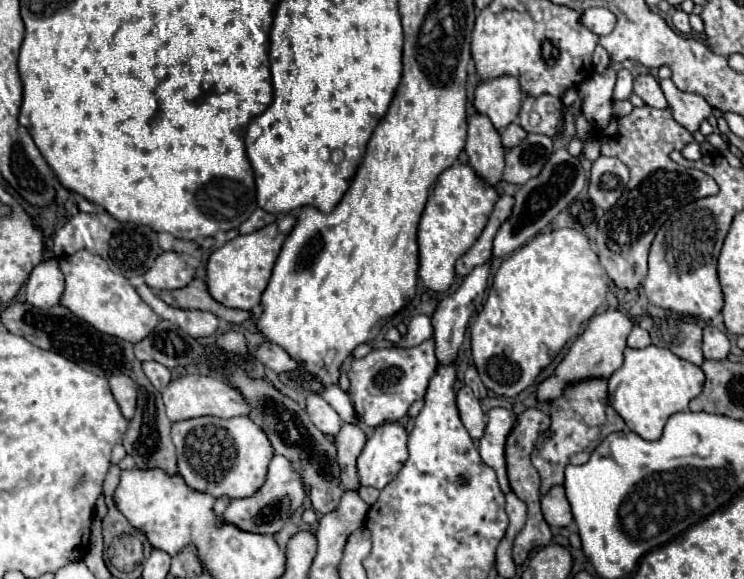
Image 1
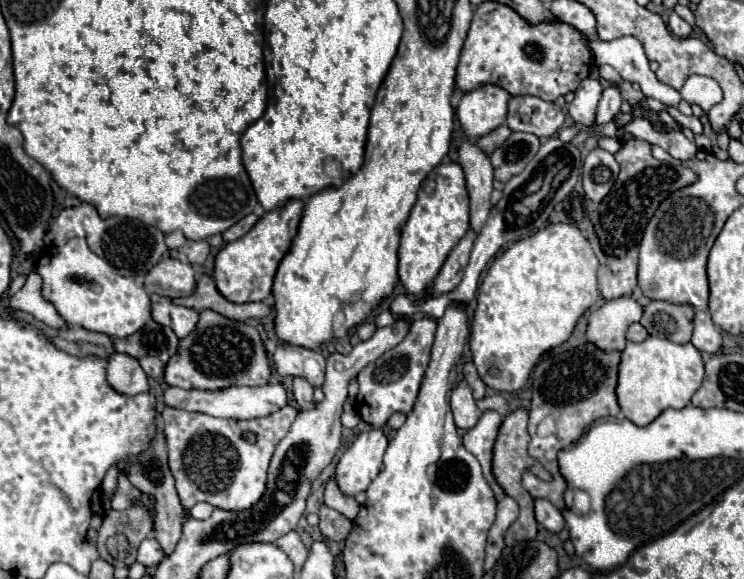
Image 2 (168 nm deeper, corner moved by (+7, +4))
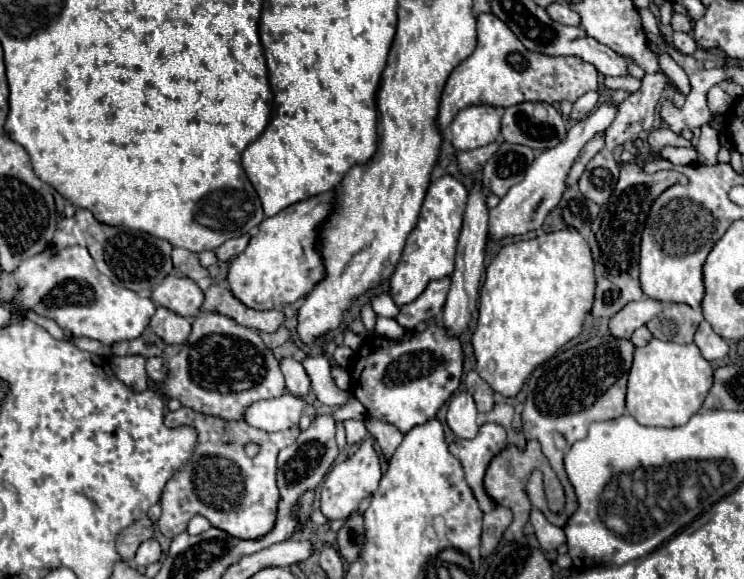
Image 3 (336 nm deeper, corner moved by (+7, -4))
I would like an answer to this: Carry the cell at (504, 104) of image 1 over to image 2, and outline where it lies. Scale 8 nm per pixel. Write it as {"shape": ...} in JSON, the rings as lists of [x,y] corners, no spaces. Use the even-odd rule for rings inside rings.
{"shape":[[[484,84],[462,96],[456,116],[468,138],[480,138],[504,124],[510,94],[498,84]]]}

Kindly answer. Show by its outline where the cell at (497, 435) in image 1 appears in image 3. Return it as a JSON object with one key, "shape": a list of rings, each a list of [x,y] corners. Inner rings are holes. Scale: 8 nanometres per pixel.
{"shape":[[[484,424],[476,438],[472,440],[454,440],[448,450],[452,456],[456,456],[462,464],[464,478],[468,486],[474,492],[474,498],[478,500],[478,506],[482,512],[490,512],[494,508],[494,502],[484,492],[484,474],[490,464],[490,460],[500,454],[506,448],[506,430],[500,424]]]}

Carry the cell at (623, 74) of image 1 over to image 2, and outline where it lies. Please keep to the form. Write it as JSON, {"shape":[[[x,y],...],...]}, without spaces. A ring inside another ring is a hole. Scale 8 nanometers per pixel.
{"shape":[[[610,84],[602,92],[602,98],[600,98],[600,104],[598,104],[598,114],[596,114],[596,124],[610,122],[614,118],[614,114],[620,110],[620,104],[622,104],[620,88],[614,86],[614,84]]]}

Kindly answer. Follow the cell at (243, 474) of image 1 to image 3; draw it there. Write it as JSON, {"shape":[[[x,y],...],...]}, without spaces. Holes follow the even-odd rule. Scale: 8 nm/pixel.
{"shape":[[[184,406],[176,412],[168,412],[164,422],[170,428],[196,428],[198,446],[188,466],[180,470],[164,488],[160,500],[162,516],[158,520],[160,532],[166,538],[174,538],[186,530],[192,516],[200,514],[208,518],[214,528],[224,530],[232,538],[258,540],[266,536],[274,528],[280,500],[280,492],[276,486],[276,456],[282,448],[290,446],[298,438],[300,428],[272,434],[252,428],[246,422],[224,422],[220,418],[200,414]],[[250,442],[260,446],[254,458],[246,456],[244,452],[244,446]]]}

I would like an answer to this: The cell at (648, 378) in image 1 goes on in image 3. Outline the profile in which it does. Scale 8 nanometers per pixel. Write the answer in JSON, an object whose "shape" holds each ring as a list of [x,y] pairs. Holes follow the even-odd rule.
{"shape":[[[652,338],[646,346],[636,348],[628,376],[626,410],[644,426],[684,426],[702,406],[712,388],[712,364],[702,358],[696,344],[676,344]]]}

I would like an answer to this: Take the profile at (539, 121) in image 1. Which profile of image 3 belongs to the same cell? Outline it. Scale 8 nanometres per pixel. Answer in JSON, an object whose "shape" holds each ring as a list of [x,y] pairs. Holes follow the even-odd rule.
{"shape":[[[522,102],[504,108],[502,136],[512,144],[548,150],[566,138],[566,124],[552,104]]]}

